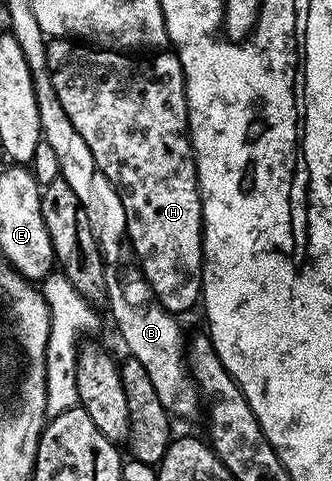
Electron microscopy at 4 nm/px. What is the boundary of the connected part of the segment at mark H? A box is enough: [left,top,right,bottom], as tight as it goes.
[47,38,203,313]

